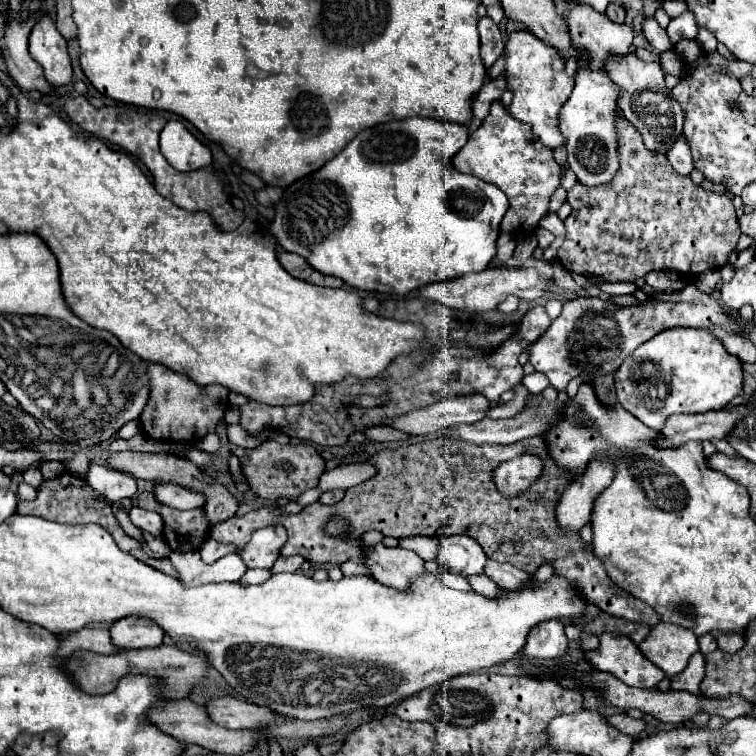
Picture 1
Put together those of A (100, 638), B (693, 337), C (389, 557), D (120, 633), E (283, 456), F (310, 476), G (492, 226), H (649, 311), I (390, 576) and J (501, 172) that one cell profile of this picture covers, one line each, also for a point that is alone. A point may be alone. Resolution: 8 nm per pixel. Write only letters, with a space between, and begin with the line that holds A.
A
B
C I
D
E F
G
H
J

